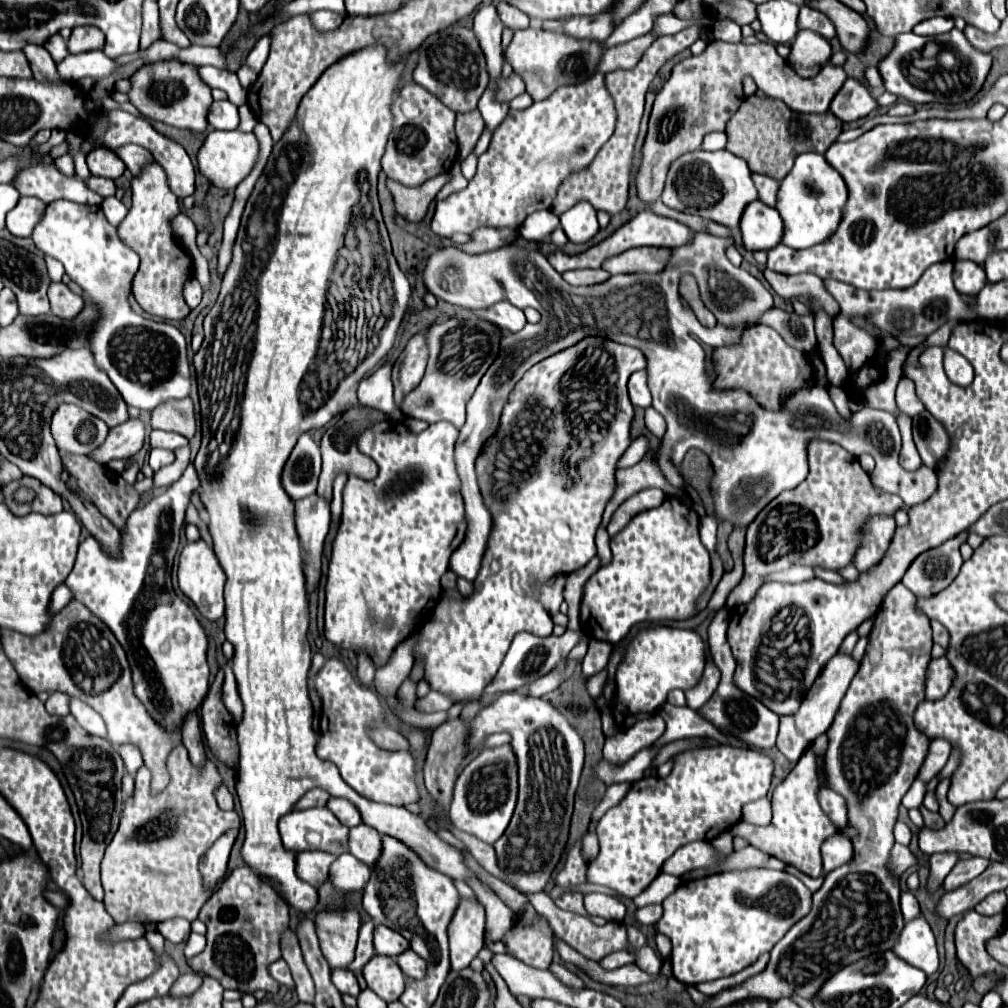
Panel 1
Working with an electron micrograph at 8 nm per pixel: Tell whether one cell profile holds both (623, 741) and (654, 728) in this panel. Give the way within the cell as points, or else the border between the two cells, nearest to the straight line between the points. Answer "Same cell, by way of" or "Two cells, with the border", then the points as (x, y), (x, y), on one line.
Same cell, by way of (638, 729)

